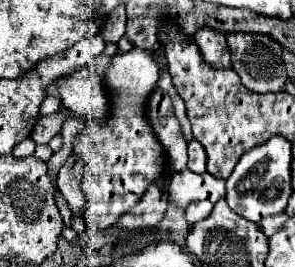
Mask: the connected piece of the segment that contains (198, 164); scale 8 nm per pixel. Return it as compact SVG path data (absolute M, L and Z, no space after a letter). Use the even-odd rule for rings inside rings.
M189 141L189 163L187 169L193 173L205 173L205 165L207 165L207 155L205 149L199 145L199 141Z

